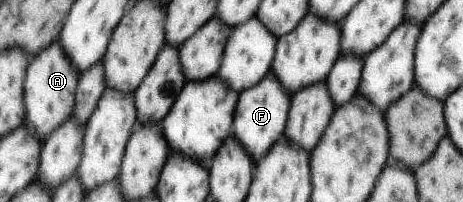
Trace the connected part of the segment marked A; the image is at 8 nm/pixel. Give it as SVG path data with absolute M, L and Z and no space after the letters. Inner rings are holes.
M55 41L49 49L44 49L33 57L31 69L27 72L25 124L35 131L37 137L45 141L51 133L71 120L75 104L78 103L78 87L81 81L82 75L79 75L79 69L75 69L71 57L67 57L67 49L63 49L61 41Z

